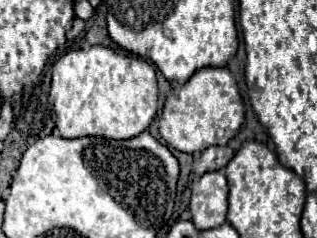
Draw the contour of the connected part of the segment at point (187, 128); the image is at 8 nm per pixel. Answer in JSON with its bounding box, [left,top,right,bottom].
[159,68,243,152]

